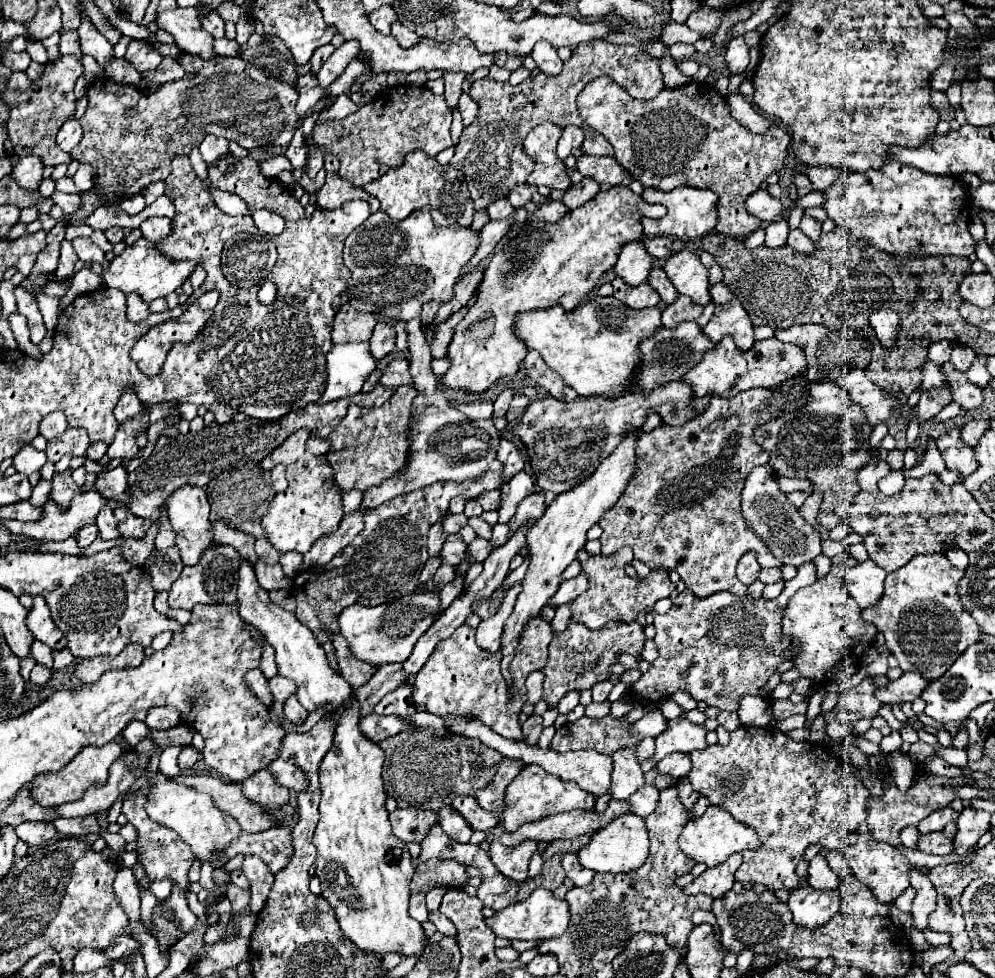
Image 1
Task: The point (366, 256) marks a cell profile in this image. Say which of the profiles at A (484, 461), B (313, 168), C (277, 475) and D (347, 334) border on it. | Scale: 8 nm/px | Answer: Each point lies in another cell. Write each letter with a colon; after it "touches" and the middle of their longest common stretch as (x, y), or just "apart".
A: touches (413, 319)
B: apart
C: apart
D: touches (364, 311)

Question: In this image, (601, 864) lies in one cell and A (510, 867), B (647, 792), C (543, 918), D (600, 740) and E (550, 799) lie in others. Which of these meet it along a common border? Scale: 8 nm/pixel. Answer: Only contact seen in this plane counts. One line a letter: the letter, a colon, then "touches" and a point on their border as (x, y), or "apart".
A: apart
B: touches (636, 814)
C: apart
D: apart
E: apart

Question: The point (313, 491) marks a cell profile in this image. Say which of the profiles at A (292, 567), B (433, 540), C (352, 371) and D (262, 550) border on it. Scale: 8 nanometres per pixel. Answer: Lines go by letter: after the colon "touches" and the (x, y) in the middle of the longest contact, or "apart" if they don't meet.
A: touches (290, 551)
B: apart
C: apart
D: touches (272, 544)

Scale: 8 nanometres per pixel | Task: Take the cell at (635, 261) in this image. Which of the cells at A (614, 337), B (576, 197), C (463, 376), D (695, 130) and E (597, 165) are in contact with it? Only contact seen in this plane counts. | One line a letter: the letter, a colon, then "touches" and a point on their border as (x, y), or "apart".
A: apart
B: apart
C: touches (622, 248)
D: apart
E: apart

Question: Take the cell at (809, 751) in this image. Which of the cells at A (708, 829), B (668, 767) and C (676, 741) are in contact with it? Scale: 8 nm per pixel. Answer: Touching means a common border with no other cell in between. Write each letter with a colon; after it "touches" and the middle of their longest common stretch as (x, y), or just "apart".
A: touches (742, 824)
B: touches (691, 764)
C: touches (698, 749)

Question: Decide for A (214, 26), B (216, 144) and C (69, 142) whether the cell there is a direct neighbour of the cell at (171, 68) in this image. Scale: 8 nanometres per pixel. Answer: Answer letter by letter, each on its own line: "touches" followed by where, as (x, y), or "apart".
A: apart
B: apart
C: apart

